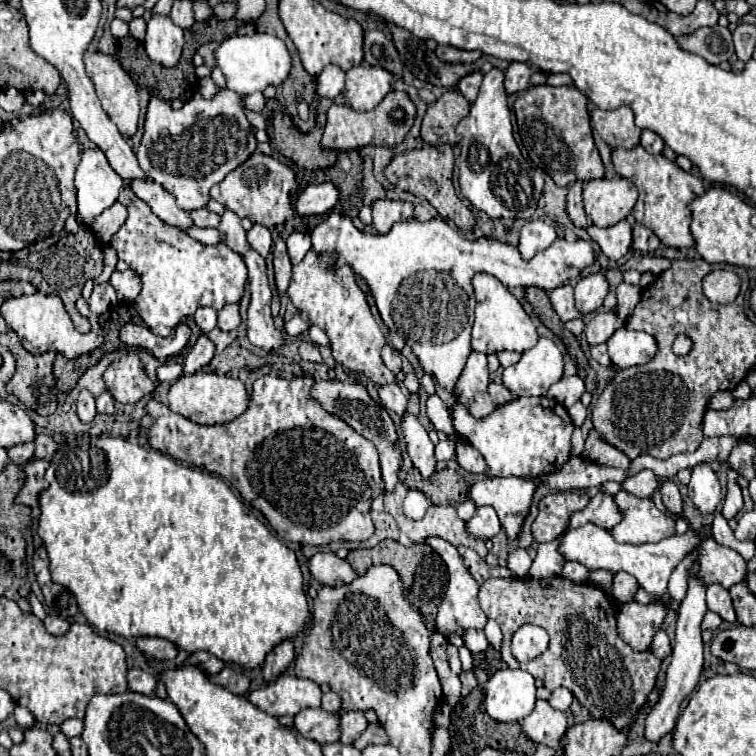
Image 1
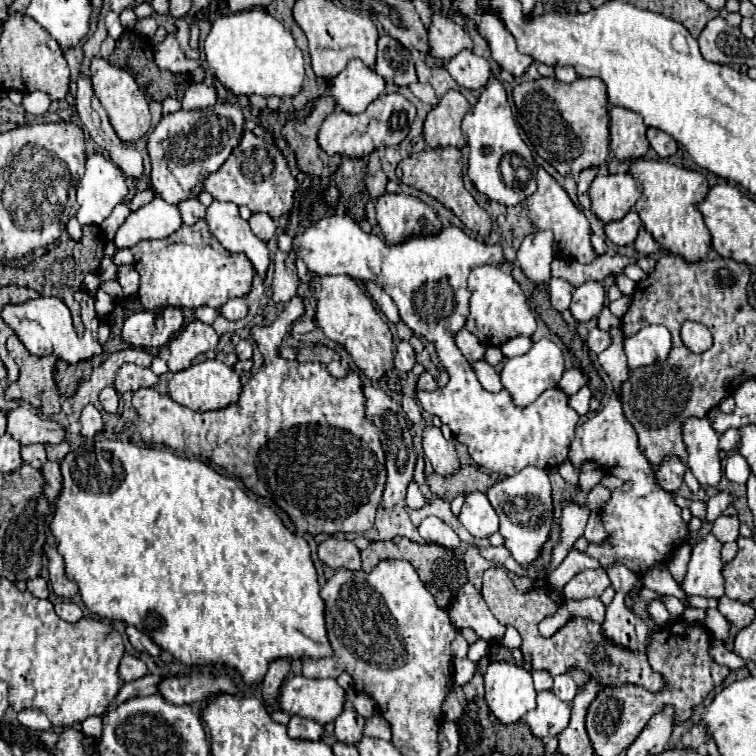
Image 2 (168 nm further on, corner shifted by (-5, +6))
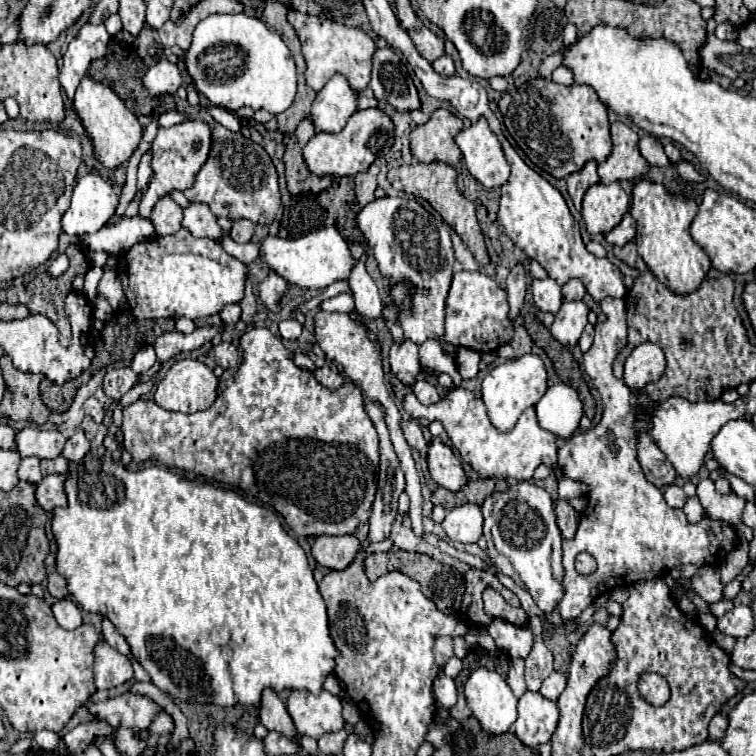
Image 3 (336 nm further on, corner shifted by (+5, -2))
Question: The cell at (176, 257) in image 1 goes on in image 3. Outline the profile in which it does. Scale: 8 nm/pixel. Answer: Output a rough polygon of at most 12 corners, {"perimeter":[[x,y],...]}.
{"perimeter":[[216,240],[134,244],[116,264],[138,320],[198,320],[242,300]]}

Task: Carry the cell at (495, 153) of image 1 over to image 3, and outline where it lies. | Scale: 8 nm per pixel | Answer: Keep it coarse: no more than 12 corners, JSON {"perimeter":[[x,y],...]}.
{"perimeter":[[484,118],[456,136],[470,174],[492,190],[510,176]]}

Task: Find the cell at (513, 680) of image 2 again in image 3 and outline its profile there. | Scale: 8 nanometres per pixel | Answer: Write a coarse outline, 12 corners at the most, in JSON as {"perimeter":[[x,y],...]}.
{"perimeter":[[498,672],[464,682],[472,716],[488,734],[516,722],[518,700]]}

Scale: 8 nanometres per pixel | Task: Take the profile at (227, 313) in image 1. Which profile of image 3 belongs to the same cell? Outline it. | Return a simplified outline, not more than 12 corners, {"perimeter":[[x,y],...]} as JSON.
{"perimeter":[[228,304],[222,308],[224,324],[234,326],[240,320],[240,306]]}

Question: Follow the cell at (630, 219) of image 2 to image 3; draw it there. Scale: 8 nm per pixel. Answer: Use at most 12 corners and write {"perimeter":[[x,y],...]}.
{"perimeter":[[626,212],[622,222],[606,234],[614,246],[636,236],[636,220]]}

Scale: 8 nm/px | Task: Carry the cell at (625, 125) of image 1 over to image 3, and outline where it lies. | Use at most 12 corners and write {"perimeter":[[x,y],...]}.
{"perimeter":[[614,122],[612,154],[598,164],[602,184],[638,180],[648,162],[638,134]]}

